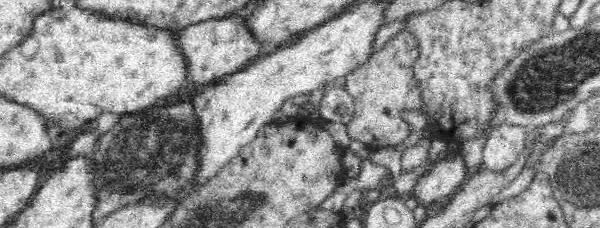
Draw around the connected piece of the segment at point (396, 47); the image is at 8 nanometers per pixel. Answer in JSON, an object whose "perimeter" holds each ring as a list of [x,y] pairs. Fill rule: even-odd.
{"perimeter":[[[402,30],[388,40],[381,51],[371,53],[362,64],[356,65],[356,68],[353,68],[345,75],[345,89],[350,93],[355,104],[354,116],[345,125],[346,132],[354,145],[358,141],[363,146],[373,144],[377,147],[386,147],[408,140],[412,130],[410,130],[410,125],[402,119],[402,112],[404,110],[419,110],[422,112],[427,108],[426,92],[423,92],[423,81],[412,70],[412,66],[414,66],[414,62],[418,58],[418,47],[418,40],[410,32]]]}

